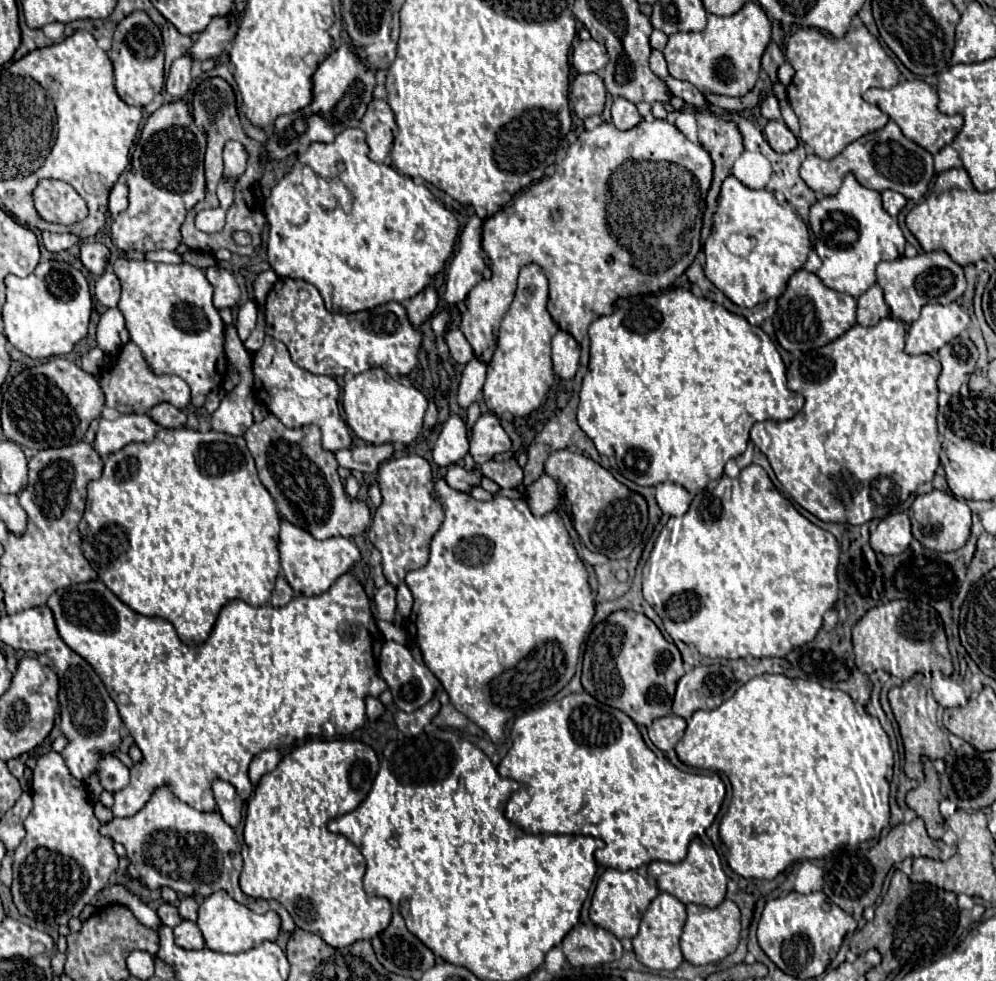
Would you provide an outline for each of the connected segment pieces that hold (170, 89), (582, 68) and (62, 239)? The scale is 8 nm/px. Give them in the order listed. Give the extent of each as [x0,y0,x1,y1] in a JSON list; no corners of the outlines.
[[166,54,194,100],[572,40,608,74],[42,232,80,252]]

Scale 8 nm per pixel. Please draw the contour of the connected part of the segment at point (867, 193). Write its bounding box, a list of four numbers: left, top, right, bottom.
[810,174,906,298]

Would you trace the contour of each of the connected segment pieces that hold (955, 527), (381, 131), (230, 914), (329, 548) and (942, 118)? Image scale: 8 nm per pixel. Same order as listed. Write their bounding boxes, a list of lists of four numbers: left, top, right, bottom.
[[908,490,970,552],[360,100,394,162],[196,890,280,954],[278,516,360,596],[862,80,964,154]]

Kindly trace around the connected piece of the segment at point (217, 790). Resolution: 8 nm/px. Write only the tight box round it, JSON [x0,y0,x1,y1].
[212,778,242,828]

